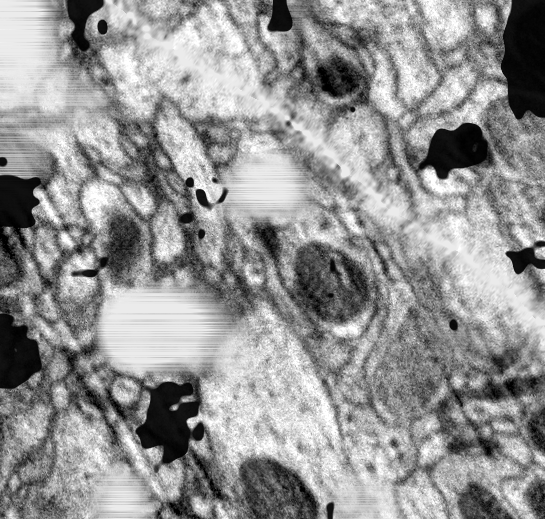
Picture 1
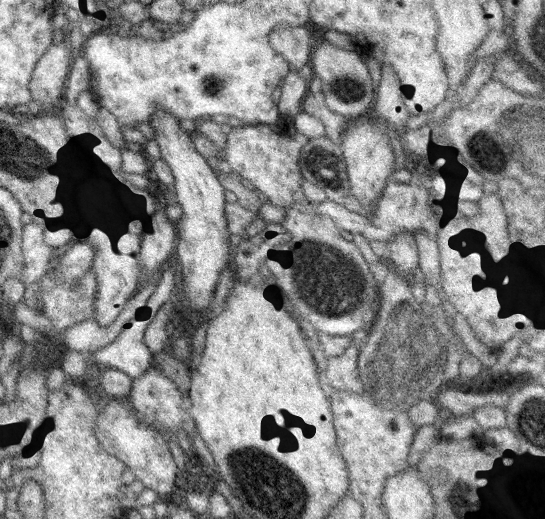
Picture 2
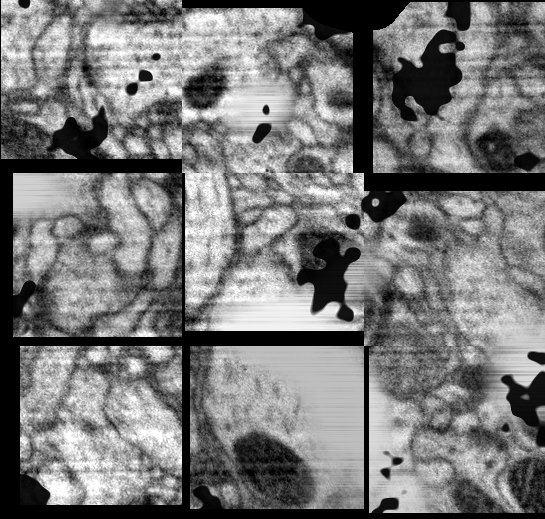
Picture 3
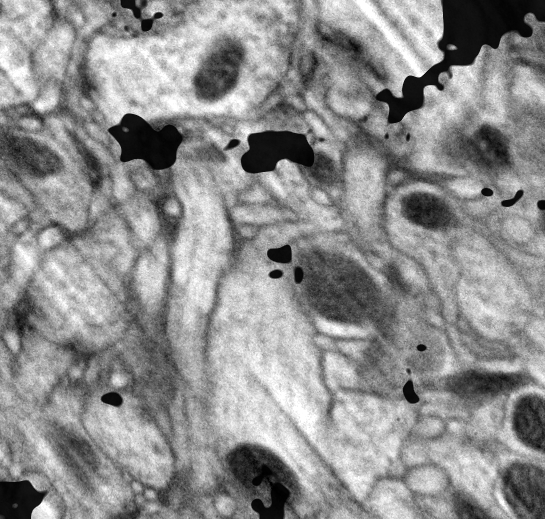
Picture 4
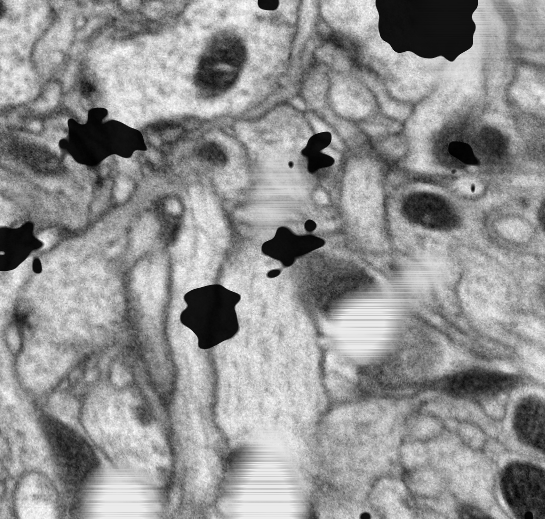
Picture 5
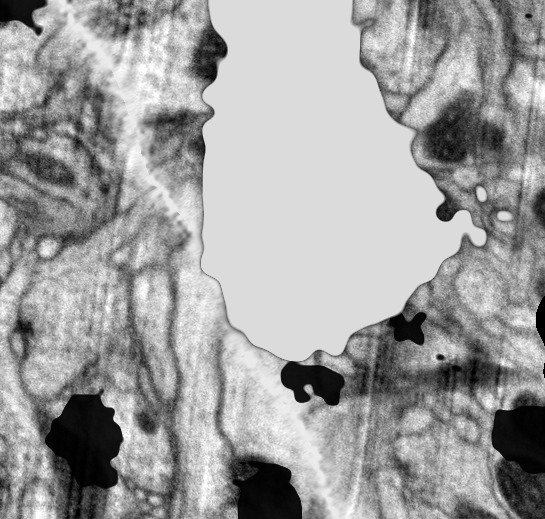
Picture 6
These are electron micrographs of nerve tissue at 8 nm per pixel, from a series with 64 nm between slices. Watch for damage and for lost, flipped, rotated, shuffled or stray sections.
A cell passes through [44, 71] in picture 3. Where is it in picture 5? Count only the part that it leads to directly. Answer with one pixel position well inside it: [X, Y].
[51, 53]

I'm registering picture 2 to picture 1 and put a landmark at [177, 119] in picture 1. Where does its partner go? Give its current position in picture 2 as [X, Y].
[168, 112]

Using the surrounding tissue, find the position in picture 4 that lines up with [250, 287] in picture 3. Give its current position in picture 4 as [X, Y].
[247, 303]

